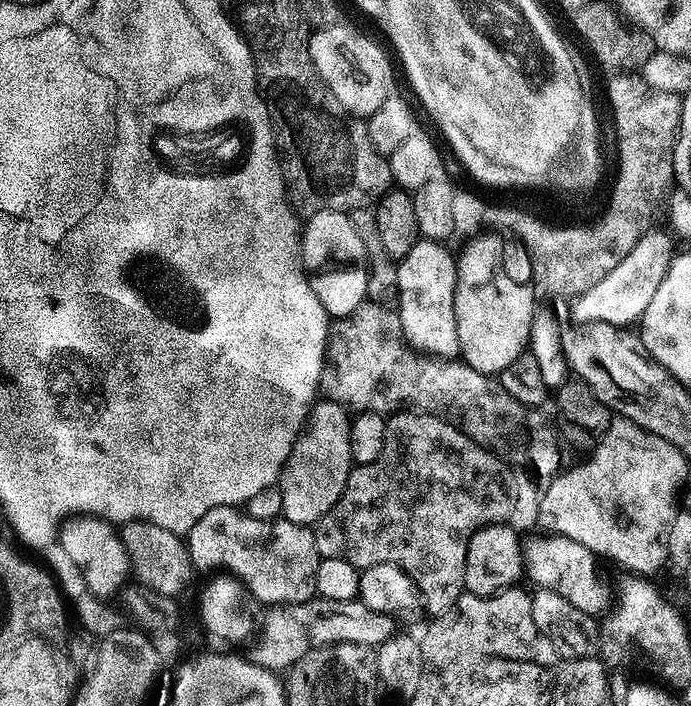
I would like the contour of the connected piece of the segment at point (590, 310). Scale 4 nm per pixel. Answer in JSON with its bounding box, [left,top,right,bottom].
[568,230,674,328]

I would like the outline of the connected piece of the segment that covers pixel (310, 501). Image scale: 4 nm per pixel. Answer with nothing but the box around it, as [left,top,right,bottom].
[278,398,354,526]

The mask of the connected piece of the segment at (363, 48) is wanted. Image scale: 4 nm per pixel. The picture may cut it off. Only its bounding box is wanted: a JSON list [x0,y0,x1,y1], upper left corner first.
[308,23,393,118]

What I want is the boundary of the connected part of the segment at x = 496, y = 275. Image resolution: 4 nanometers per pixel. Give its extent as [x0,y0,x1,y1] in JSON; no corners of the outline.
[454,234,534,378]

